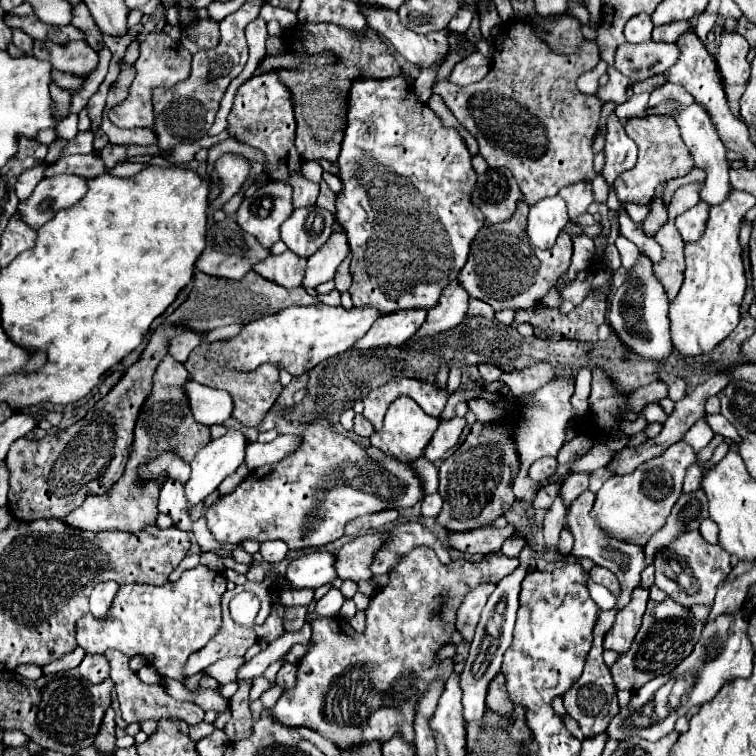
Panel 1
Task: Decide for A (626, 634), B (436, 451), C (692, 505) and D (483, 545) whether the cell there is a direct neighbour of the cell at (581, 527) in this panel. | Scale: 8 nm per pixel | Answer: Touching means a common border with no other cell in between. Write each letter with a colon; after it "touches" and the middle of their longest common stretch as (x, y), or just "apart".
A: touches (629, 597)
B: apart
C: touches (643, 556)
D: apart

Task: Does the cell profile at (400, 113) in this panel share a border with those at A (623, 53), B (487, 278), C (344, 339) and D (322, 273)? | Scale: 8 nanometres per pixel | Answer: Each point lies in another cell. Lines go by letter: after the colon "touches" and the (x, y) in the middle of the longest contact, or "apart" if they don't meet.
A: apart
B: touches (469, 251)
C: touches (370, 306)
D: touches (347, 238)

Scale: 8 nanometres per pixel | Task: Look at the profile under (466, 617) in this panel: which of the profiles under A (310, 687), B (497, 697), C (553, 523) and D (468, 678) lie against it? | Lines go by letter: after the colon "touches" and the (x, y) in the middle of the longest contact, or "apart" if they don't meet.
A: touches (464, 599)
B: apart
C: apart
D: touches (481, 613)

